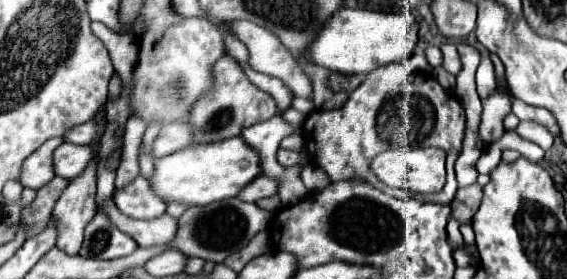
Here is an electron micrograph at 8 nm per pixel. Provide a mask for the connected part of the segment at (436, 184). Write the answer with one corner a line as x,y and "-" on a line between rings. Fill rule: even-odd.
416,147
416,149
388,149
372,161
372,169
378,179
390,187
400,187
414,193
438,193
446,183
446,153
436,147

